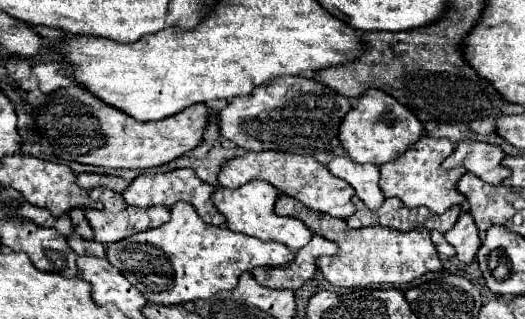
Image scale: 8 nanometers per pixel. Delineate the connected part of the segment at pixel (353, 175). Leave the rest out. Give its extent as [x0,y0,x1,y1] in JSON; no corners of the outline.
[327,156,385,210]

